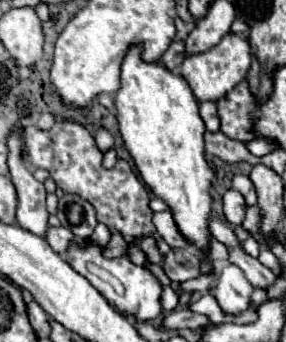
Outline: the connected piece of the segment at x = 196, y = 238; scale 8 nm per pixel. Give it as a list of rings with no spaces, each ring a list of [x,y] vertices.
[[[132,46],[122,62],[122,84],[114,96],[120,134],[142,180],[160,200],[168,204],[180,234],[206,256],[206,262],[200,262],[200,274],[212,274],[214,268],[208,260],[212,234],[208,230],[208,222],[212,212],[210,188],[214,172],[204,156],[206,126],[198,114],[198,102],[194,94],[190,94],[186,80],[182,76],[174,76],[160,62],[142,62],[140,52],[140,46]]]

